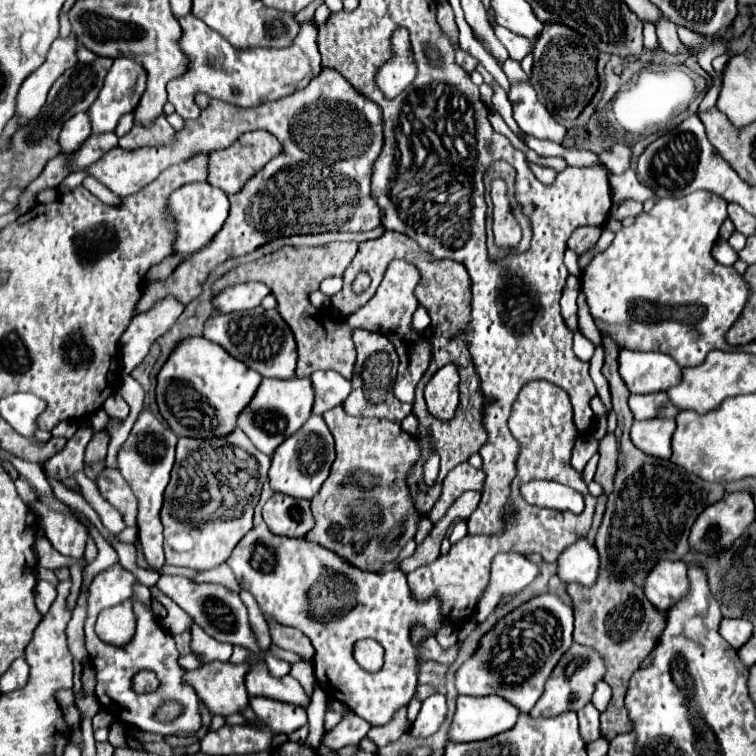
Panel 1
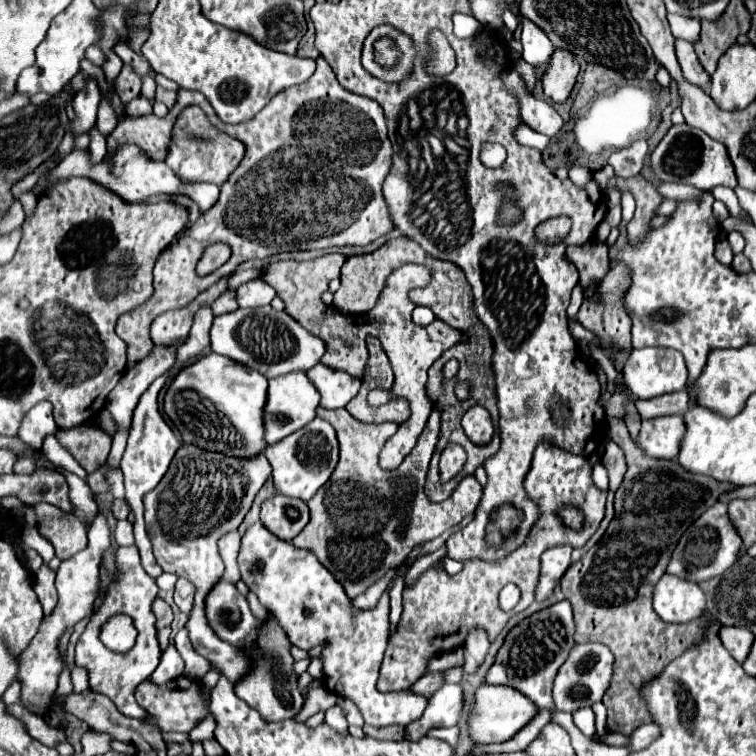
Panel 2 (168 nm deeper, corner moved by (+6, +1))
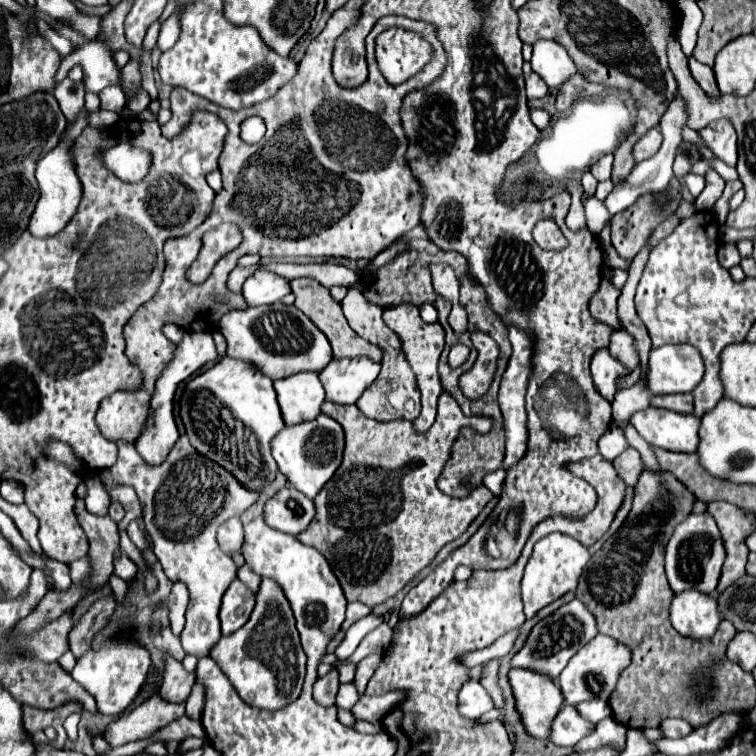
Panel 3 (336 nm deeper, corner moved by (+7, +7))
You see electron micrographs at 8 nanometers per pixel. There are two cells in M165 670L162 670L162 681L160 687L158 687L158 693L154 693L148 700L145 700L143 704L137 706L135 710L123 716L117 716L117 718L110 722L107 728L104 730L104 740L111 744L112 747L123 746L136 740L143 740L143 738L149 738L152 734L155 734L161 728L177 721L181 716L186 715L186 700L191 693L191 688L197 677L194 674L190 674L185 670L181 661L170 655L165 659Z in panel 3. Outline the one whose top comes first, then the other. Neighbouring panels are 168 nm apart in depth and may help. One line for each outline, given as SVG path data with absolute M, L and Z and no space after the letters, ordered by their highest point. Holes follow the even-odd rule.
M170 655L165 659L165 670L162 670L162 681L158 694L168 702L184 702L191 693L191 688L197 677L185 670L181 661Z
M154 693L135 710L110 722L104 730L104 740L112 747L143 740L161 728L186 715L186 703L168 702L161 694Z

